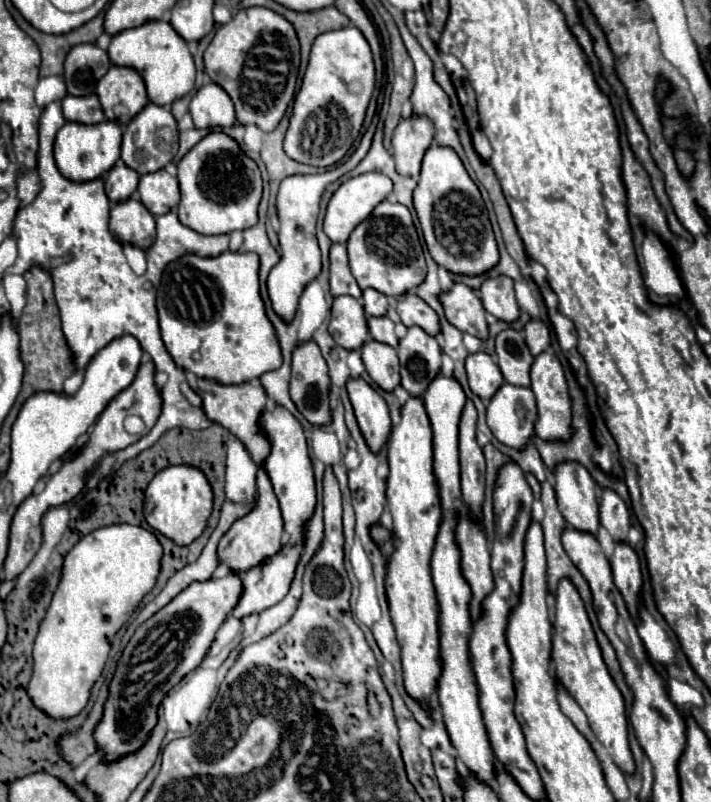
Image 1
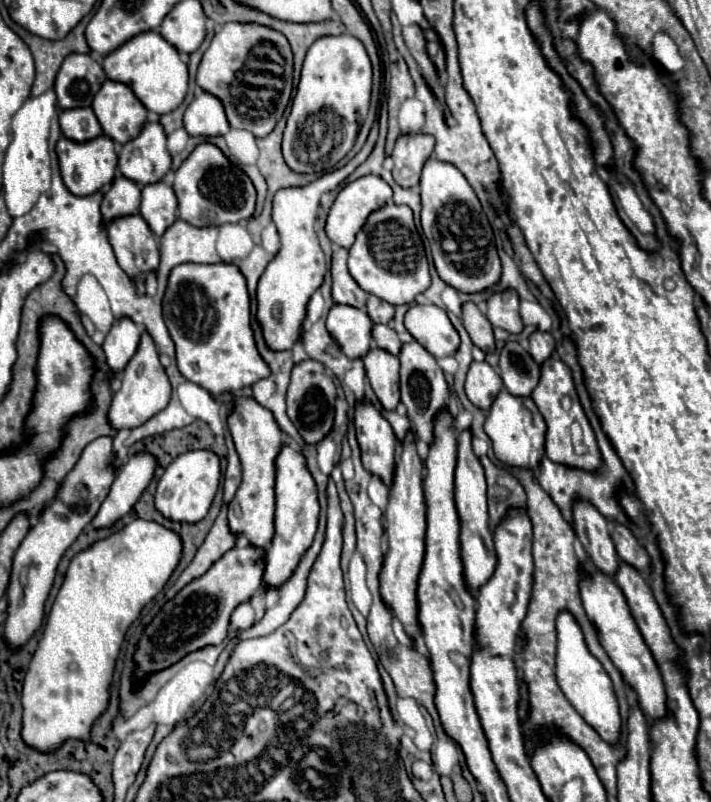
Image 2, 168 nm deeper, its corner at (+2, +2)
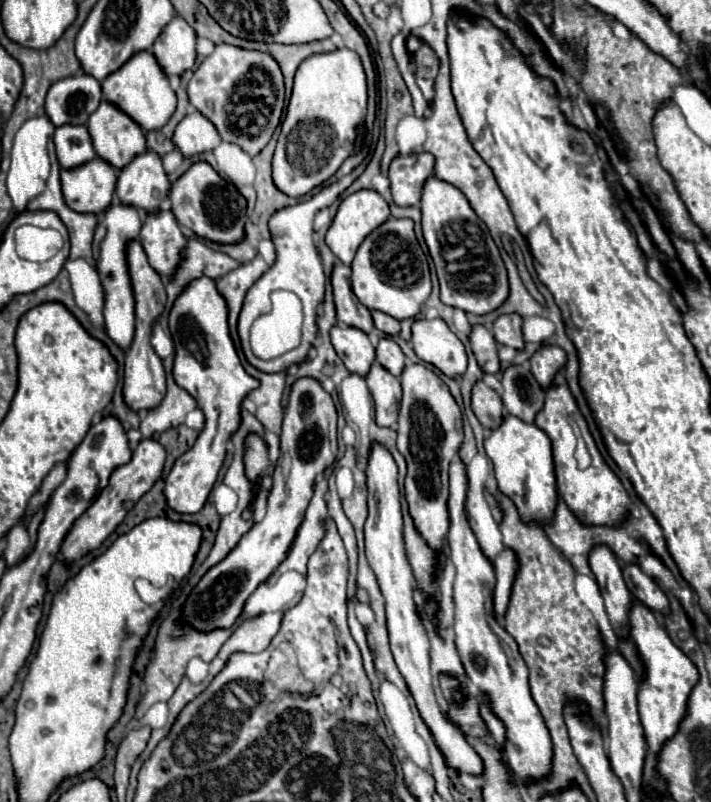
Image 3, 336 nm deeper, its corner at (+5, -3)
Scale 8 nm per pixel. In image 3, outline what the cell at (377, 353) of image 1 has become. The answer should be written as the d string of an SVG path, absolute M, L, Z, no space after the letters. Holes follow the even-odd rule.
M374 361L366 375L366 383L374 397L376 423L380 427L394 427L402 397L402 387L398 377L390 375L390 371L386 371L378 361Z

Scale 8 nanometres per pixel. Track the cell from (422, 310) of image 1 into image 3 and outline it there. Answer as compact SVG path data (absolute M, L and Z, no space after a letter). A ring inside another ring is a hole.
M416 319L412 323L412 345L422 361L432 363L448 377L466 371L464 345L442 319Z

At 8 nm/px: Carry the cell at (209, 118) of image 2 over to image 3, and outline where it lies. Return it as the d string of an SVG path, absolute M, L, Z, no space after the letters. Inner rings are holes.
M192 111L178 123L172 141L182 151L182 155L190 157L212 151L222 139L208 117L204 117L200 111Z

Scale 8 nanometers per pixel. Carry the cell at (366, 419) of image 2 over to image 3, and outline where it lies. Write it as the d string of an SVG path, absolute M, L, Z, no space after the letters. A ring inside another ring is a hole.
M372 441L368 463L366 463L366 477L368 477L368 519L364 525L366 535L366 557L370 567L378 577L378 585L386 599L386 617L388 617L388 633L390 633L390 647L396 659L396 665L406 679L406 685L416 701L416 707L430 727L436 745L440 747L446 765L456 771L464 771L470 775L482 773L482 759L476 751L466 743L462 733L442 715L442 709L436 701L434 687L432 687L432 673L430 673L430 641L424 627L424 621L414 603L414 585L412 585L412 569L408 565L404 543L402 543L402 509L400 509L400 489L398 489L398 467L388 451L386 445Z

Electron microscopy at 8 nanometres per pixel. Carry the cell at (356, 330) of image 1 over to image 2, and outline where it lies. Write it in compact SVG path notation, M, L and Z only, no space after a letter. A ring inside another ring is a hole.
M335 304L327 316L327 330L349 360L363 358L373 344L373 320L353 306Z

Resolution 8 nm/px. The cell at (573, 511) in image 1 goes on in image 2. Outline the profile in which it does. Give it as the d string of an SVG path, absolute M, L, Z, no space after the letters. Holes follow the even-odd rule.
M575 502L573 506L573 530L583 544L589 560L607 576L617 574L619 558L609 532L609 522L589 502Z

